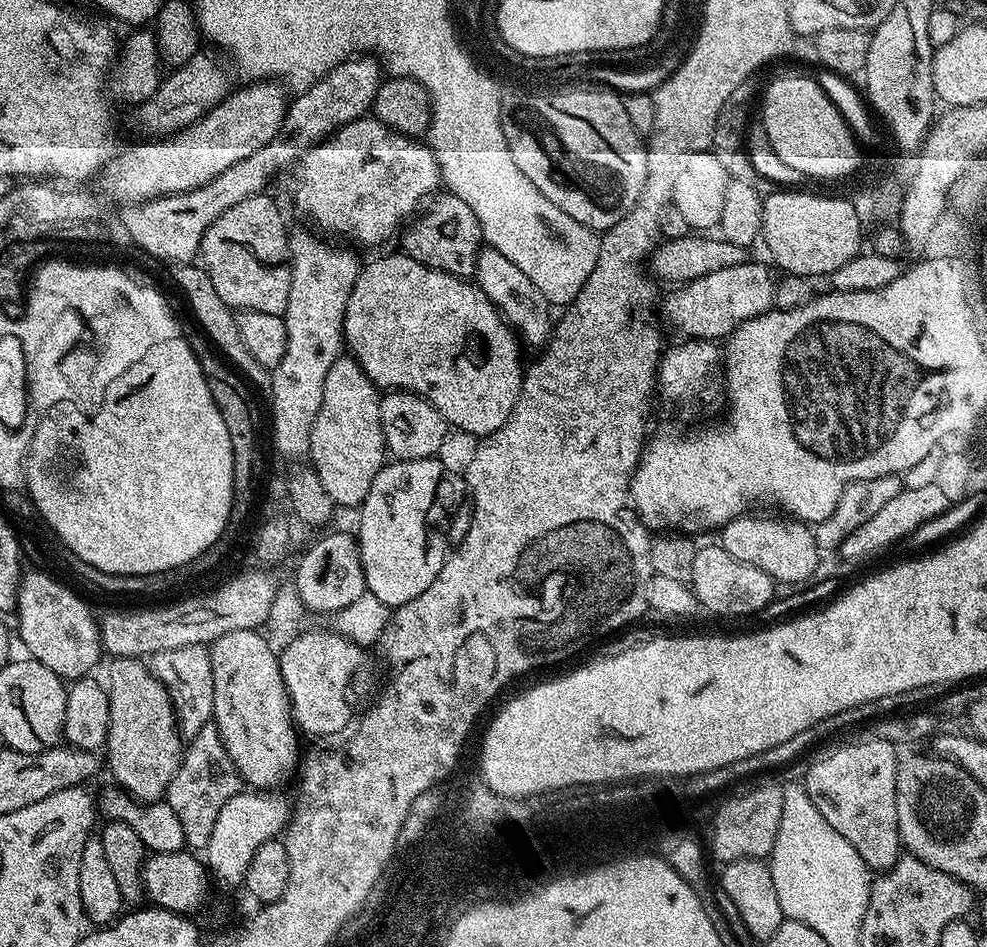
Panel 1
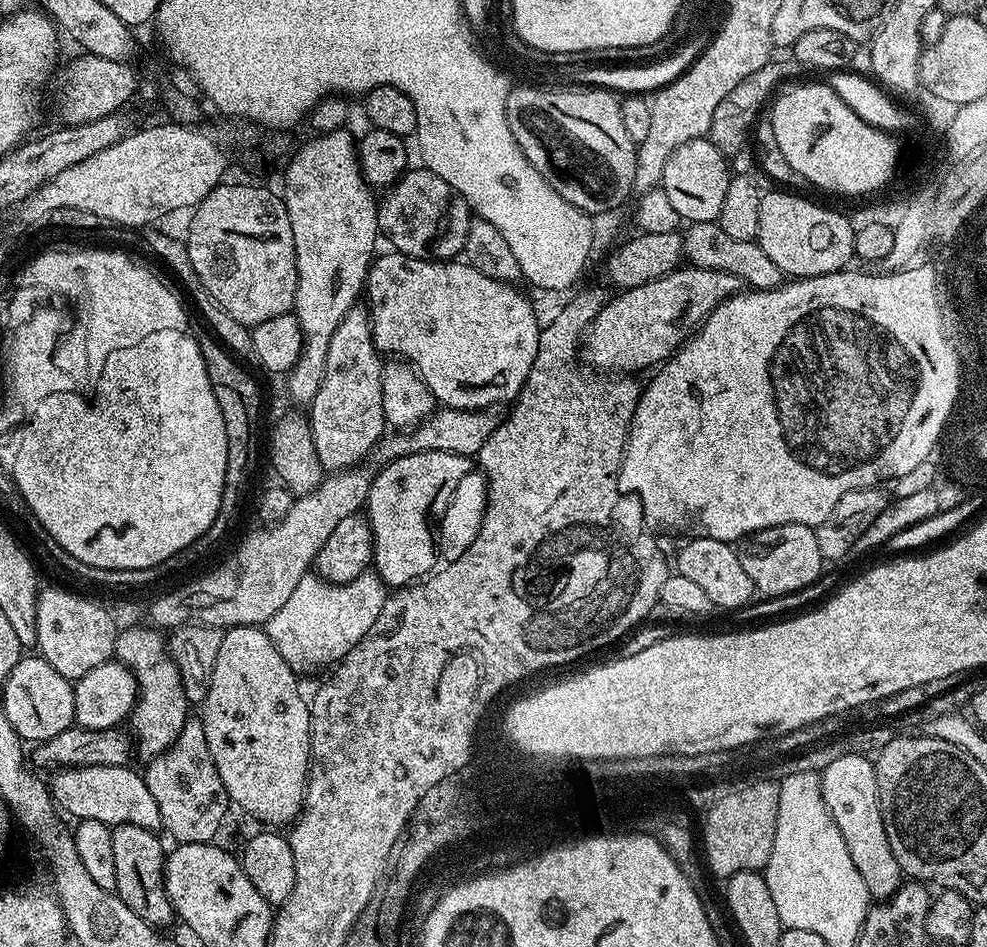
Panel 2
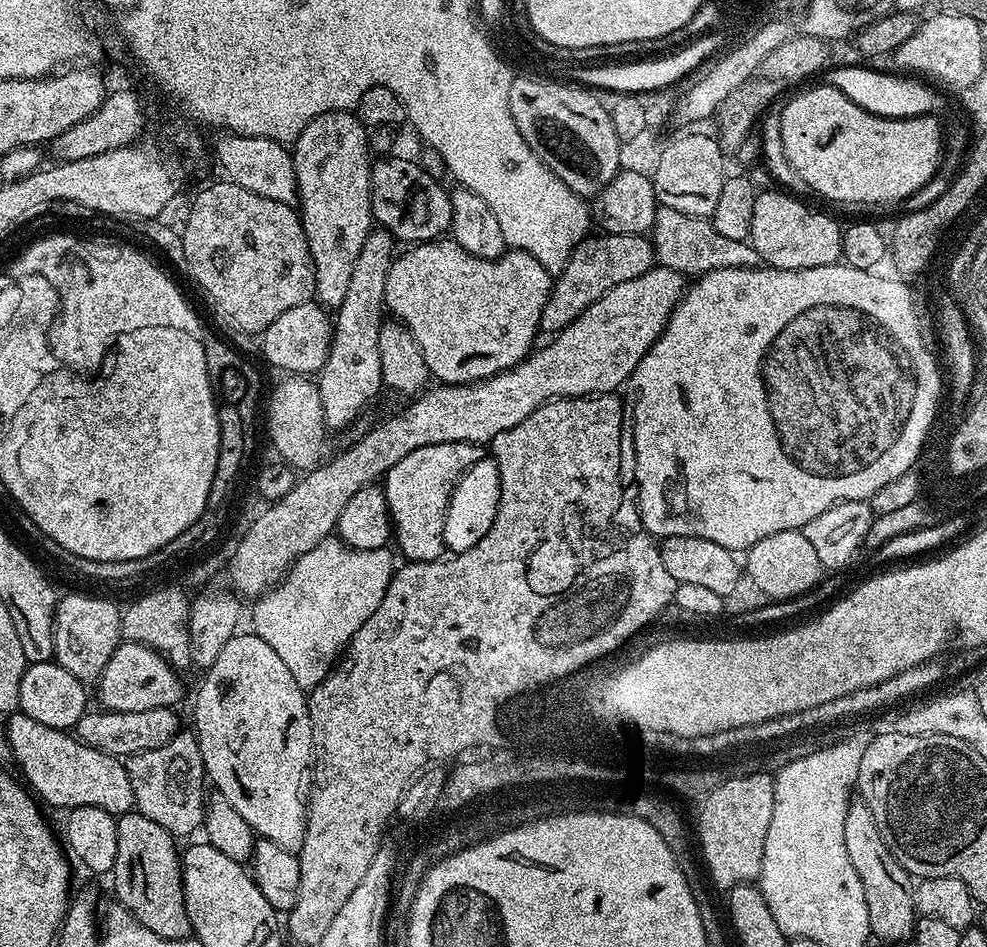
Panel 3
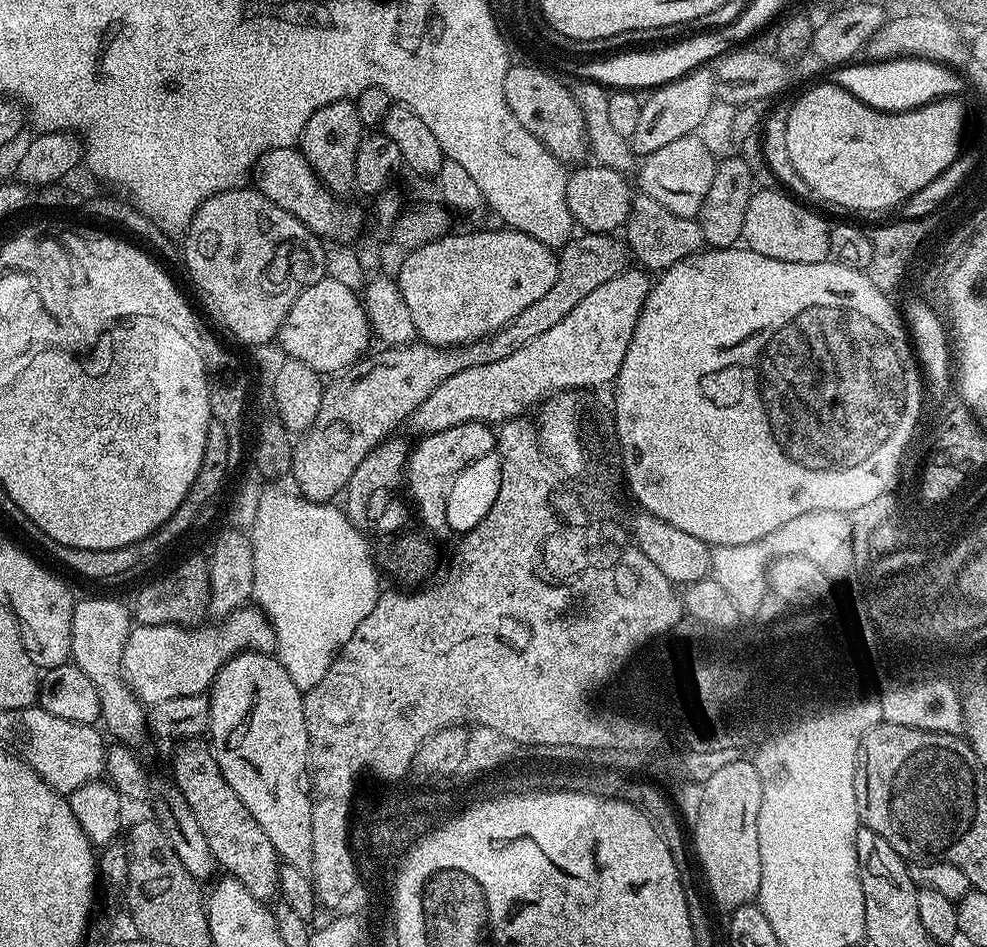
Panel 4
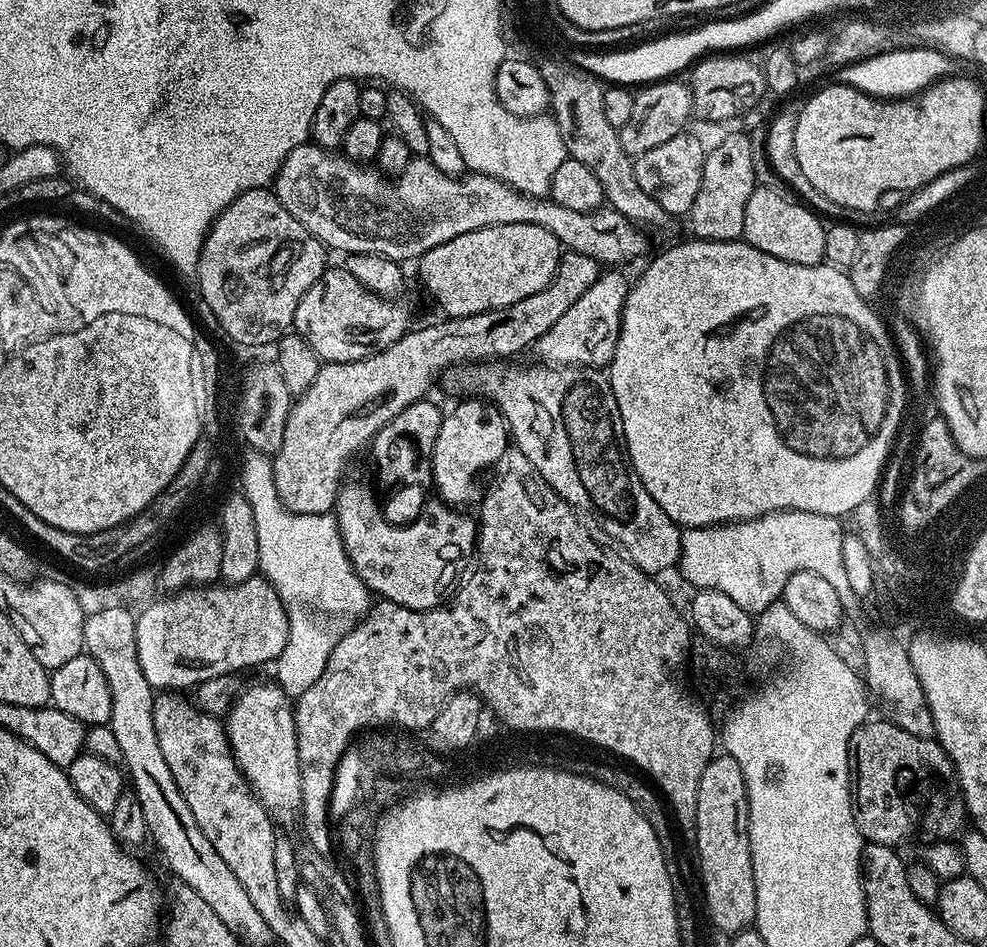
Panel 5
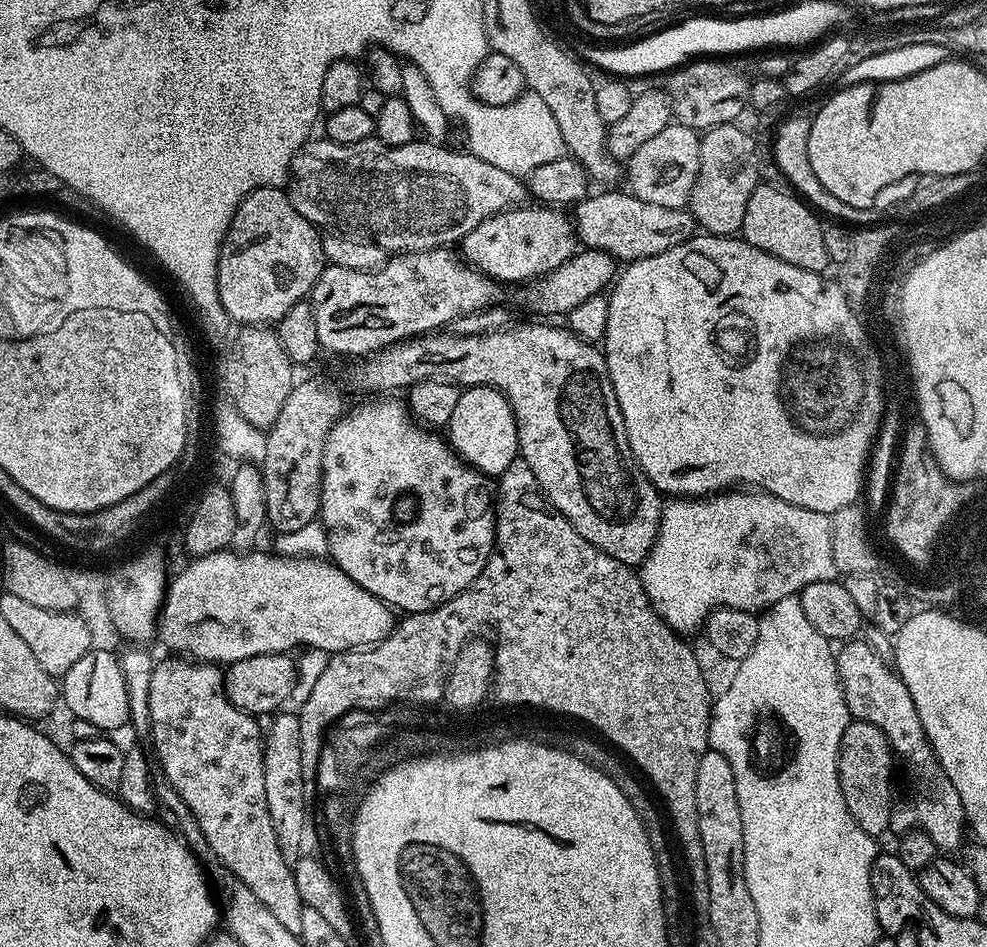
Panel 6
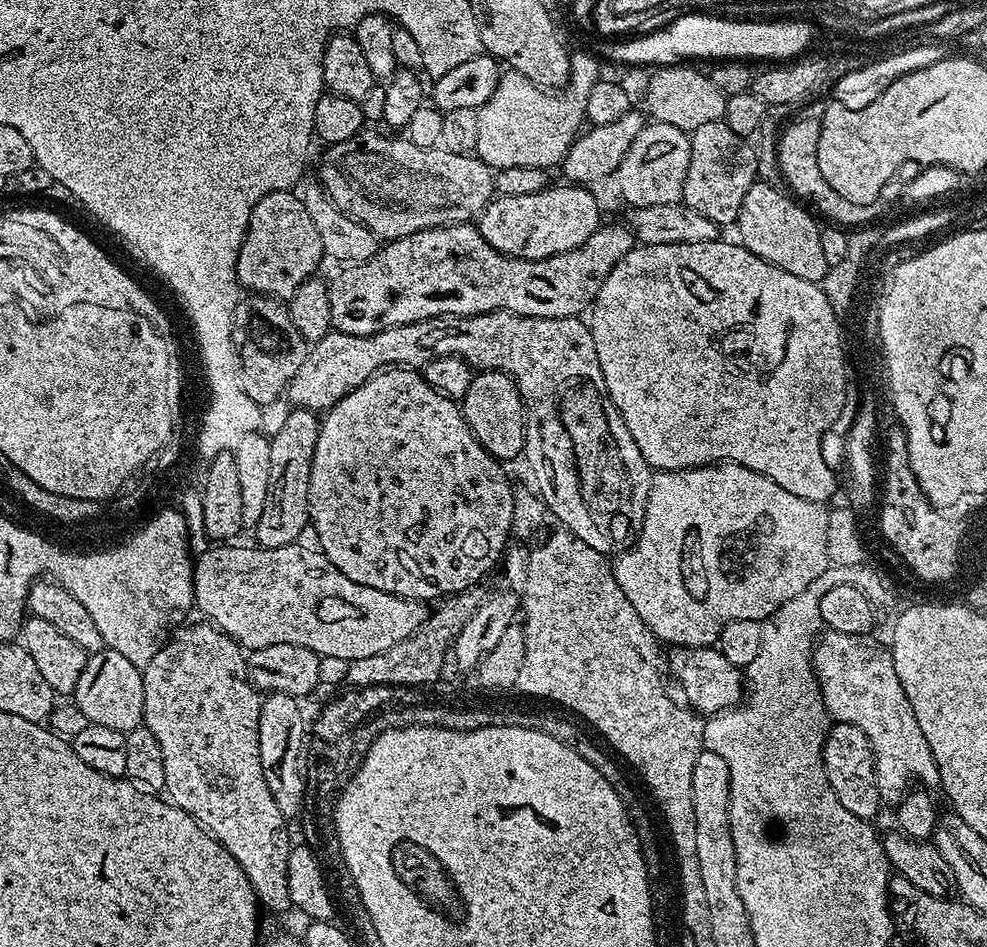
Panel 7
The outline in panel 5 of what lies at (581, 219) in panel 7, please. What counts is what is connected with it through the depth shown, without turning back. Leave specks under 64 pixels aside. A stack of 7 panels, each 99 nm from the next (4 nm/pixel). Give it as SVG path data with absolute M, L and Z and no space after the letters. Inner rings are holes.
M499 224L470 230L470 234L458 234L458 238L442 242L442 246L434 246L434 250L419 257L418 265L425 290L436 299L437 306L444 311L443 315L451 318L514 306L514 302L522 302L522 298L538 294L538 290L547 286L556 275L561 255L562 245L554 234L550 234L550 230L537 224Z

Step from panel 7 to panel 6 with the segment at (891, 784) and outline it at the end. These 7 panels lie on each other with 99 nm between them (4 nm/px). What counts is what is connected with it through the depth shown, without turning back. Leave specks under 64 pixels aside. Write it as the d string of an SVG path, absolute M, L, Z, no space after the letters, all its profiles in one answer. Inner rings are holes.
M853 638L841 648L844 649L836 652L836 669L849 713L857 720L870 722L870 726L878 726L878 730L886 734L888 747L899 759L900 756L904 759L905 766L912 771L912 776L920 787L920 793L909 804L904 804L901 808L900 805L893 807L891 831L903 834L909 830L923 830L930 834L937 849L958 847L964 832L966 836L965 825L961 823L962 798L958 798L958 790L954 790L954 782L946 778L936 751L932 749L922 730L922 718L918 718L918 710L914 710L914 698L910 698L910 690L906 690L889 661L863 639Z

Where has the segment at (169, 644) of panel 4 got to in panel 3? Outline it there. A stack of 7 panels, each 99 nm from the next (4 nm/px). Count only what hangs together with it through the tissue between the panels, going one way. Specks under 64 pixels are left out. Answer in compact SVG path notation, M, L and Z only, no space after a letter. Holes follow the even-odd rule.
M122 642L110 654L110 662L106 662L106 670L100 675L94 688L94 696L100 699L99 707L109 712L137 712L138 710L154 710L155 708L172 708L184 696L184 684L180 681L181 673L168 662L167 656L162 656L154 649L144 644Z

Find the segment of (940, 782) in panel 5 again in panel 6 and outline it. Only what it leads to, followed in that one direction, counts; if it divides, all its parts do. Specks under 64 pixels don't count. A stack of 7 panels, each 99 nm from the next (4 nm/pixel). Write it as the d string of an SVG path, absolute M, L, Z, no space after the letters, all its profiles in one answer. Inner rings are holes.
M857 719L846 726L838 754L838 778L854 822L858 822L858 826L874 838L880 838L890 828L894 807L892 792L888 789L888 783L892 780L892 760L894 753L888 747L886 734L882 734L878 726L870 726L870 722Z

